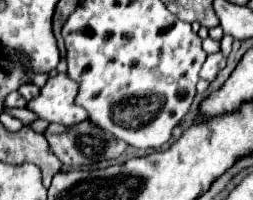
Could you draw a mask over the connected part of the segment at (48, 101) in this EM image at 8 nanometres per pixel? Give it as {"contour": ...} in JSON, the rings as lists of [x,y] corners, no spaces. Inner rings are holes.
{"contour":[[[58,73],[56,77],[50,77],[40,95],[28,103],[28,109],[48,123],[76,125],[88,119],[84,107],[76,103],[76,95],[78,83],[72,81],[66,73]]]}

